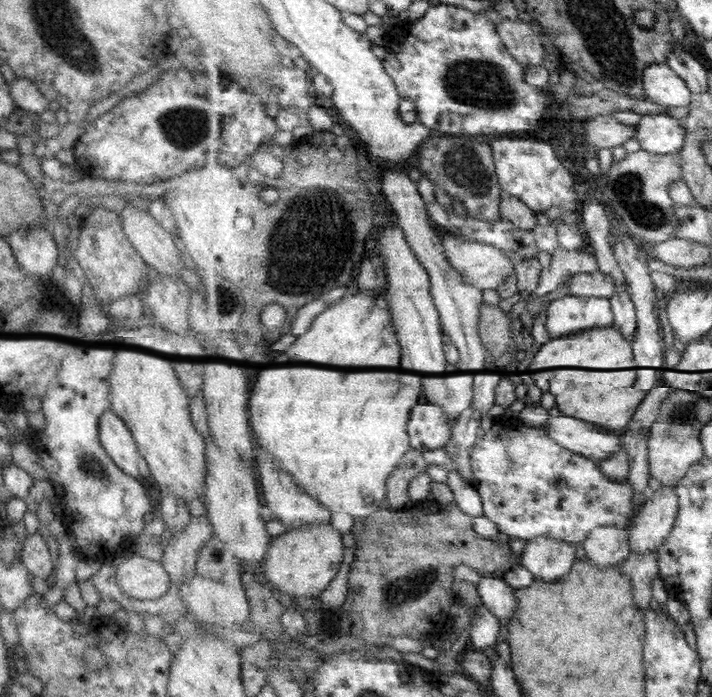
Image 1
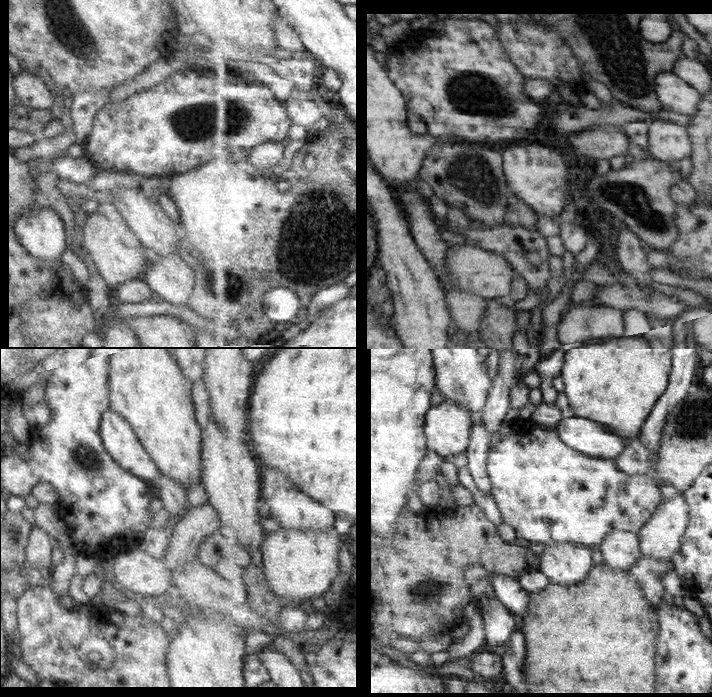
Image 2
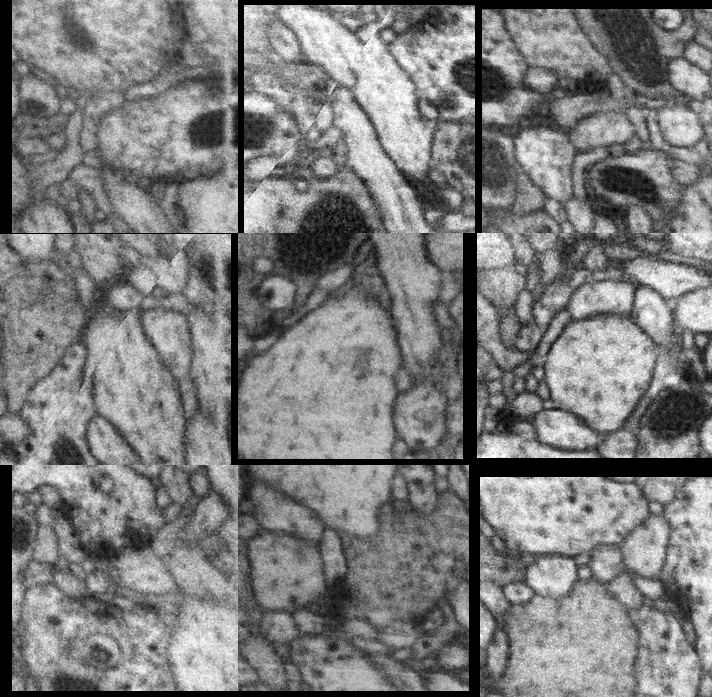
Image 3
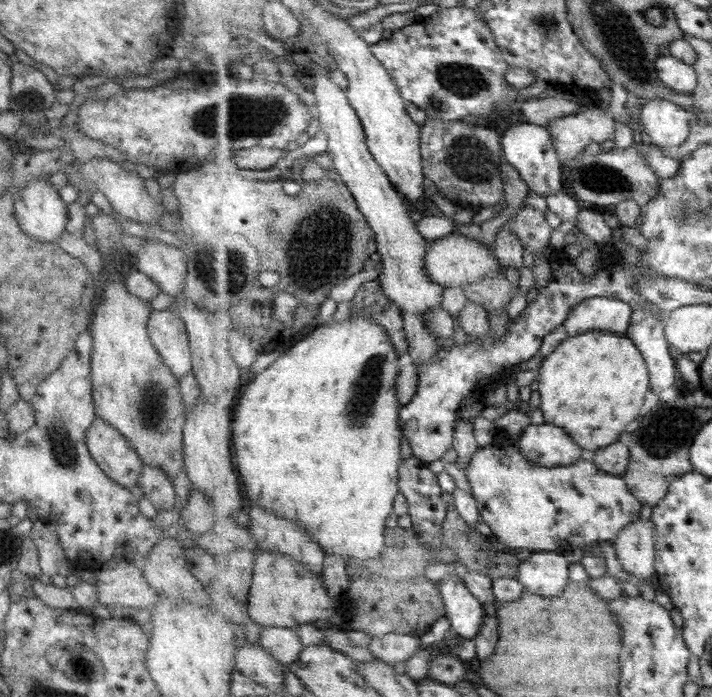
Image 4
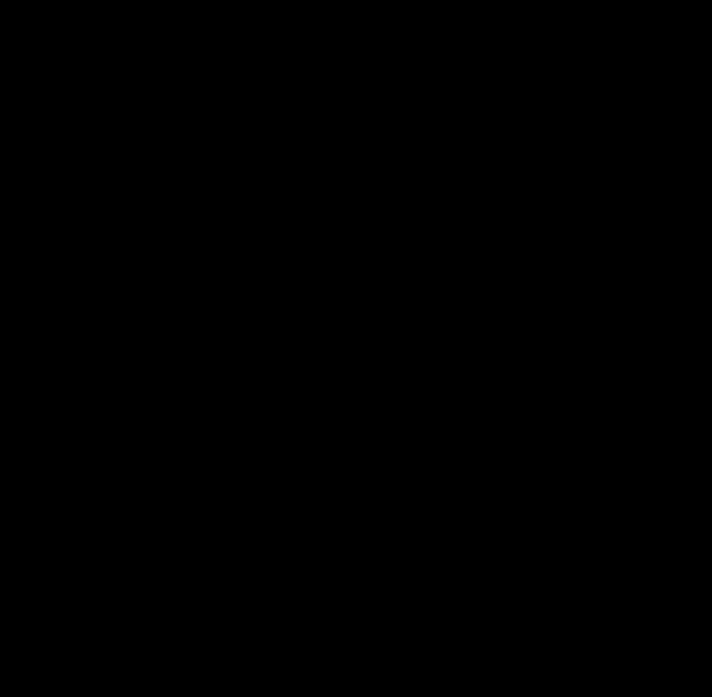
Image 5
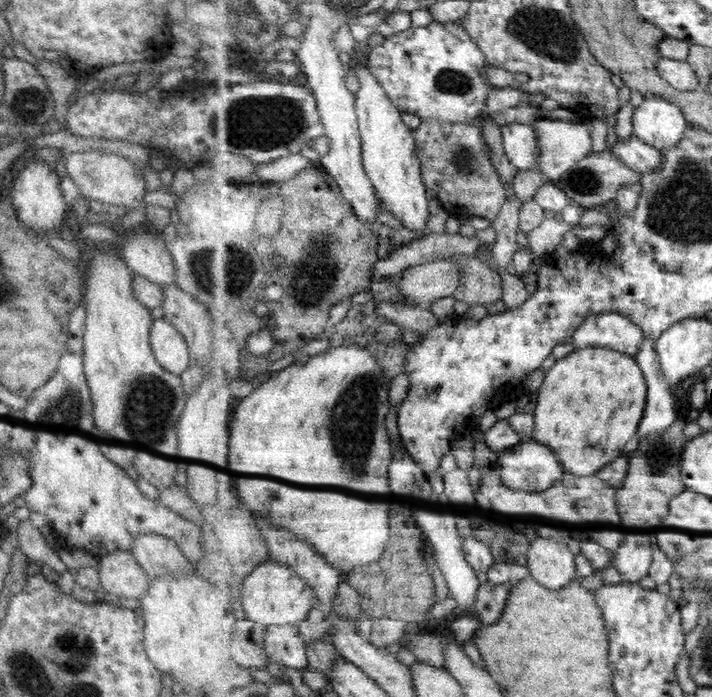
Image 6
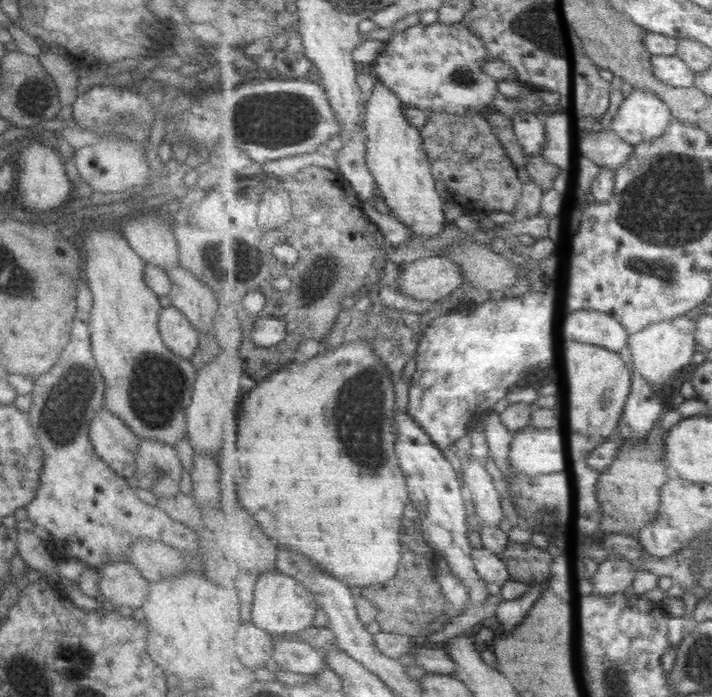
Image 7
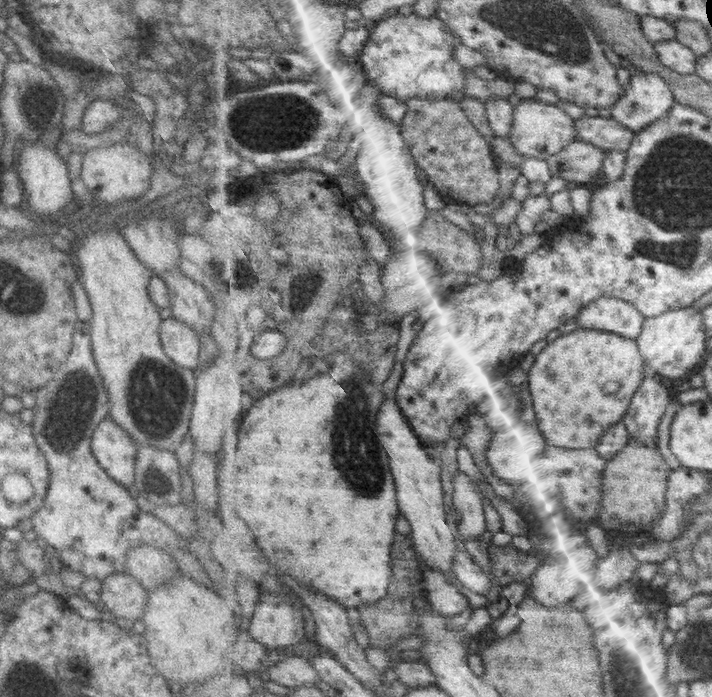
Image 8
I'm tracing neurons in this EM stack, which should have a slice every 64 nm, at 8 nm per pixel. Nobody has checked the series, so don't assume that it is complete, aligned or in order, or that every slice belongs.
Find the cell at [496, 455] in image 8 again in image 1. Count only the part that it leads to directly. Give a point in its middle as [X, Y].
[583, 438]

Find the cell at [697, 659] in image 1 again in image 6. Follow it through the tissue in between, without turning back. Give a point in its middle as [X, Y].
[647, 632]

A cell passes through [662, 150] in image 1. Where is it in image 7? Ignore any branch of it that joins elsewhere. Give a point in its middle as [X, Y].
[644, 117]

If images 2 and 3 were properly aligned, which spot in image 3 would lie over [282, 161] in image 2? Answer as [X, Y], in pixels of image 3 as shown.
[295, 160]

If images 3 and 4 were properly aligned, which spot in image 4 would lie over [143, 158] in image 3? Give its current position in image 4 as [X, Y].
[137, 151]

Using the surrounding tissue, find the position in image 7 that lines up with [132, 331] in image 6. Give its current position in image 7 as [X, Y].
[140, 319]

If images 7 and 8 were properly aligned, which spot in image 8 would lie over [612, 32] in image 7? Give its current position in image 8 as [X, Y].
[615, 19]

